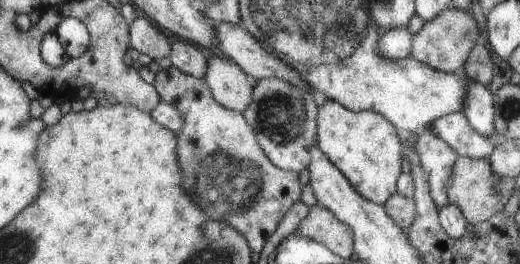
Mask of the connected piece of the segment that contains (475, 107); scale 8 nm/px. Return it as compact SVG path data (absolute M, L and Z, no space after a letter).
M471 81L466 96L466 107L463 108L462 113L479 136L487 138L491 134L496 134L495 124L493 124L495 108L486 85Z

